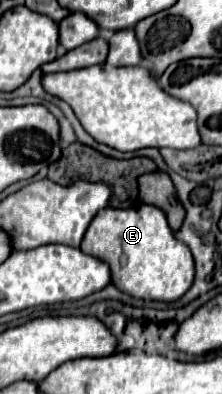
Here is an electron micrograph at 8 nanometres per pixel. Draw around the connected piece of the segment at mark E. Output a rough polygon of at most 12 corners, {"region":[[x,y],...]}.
{"region":[[102,209],[80,249],[132,297],[192,287],[192,253],[164,211]]}

